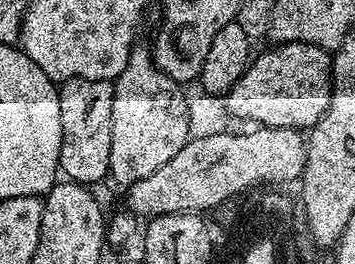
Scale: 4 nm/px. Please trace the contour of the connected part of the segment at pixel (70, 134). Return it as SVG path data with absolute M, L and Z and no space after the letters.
M73 78L61 83L60 144L61 173L71 182L91 184L104 179L110 172L110 149L112 148L112 100L114 88L109 82L97 82L87 78Z

